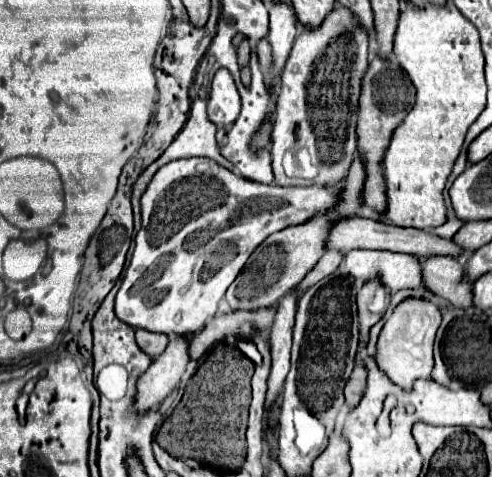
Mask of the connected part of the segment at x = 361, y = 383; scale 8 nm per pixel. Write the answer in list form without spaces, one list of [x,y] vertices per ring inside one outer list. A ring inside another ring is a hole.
[[[357,362],[357,368],[353,370],[351,380],[347,382],[347,388],[345,388],[349,406],[355,406],[359,402],[359,396],[363,396],[363,388],[365,388],[365,368],[361,362]]]

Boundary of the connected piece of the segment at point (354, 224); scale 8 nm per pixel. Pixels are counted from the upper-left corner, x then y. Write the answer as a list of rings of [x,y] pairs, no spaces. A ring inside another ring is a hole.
[[[351,216],[351,218],[343,220],[341,224],[335,224],[335,234],[331,234],[331,240],[327,240],[327,248],[335,248],[335,250],[355,250],[355,248],[391,250],[391,252],[413,254],[419,260],[423,260],[427,256],[435,256],[435,254],[443,254],[443,256],[459,256],[461,254],[461,248],[457,248],[453,244],[453,240],[443,240],[439,236],[425,232],[425,230],[401,228],[395,224],[387,224],[387,222],[363,218],[363,216]]]

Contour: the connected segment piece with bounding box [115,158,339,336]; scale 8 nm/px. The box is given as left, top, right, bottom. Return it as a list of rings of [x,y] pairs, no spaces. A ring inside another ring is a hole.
[[[185,158],[165,164],[157,170],[141,196],[143,226],[137,232],[135,252],[129,268],[125,270],[121,290],[115,296],[115,314],[133,328],[151,328],[153,332],[163,332],[167,336],[191,336],[199,332],[205,322],[215,316],[219,300],[245,266],[251,252],[271,232],[283,230],[287,224],[299,224],[299,220],[307,220],[307,216],[331,208],[337,200],[337,192],[339,186],[281,188],[277,184],[251,182],[235,176],[211,158]]]

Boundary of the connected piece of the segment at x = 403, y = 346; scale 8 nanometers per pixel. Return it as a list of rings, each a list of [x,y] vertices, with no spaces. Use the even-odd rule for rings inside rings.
[[[415,296],[401,300],[387,314],[387,320],[379,332],[375,362],[379,370],[387,374],[395,386],[403,390],[413,390],[415,380],[431,380],[431,372],[435,364],[433,362],[433,342],[435,342],[437,328],[441,326],[441,320],[443,320],[443,314],[433,300],[415,298]]]

